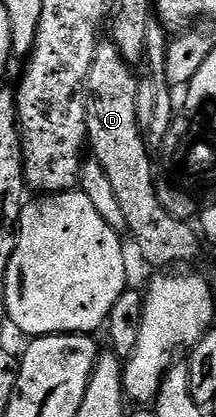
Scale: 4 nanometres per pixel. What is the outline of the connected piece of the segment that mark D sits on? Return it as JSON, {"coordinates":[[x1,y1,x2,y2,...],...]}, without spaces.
{"coordinates":[[100,40,93,55,93,65,89,67,87,88,85,90,85,104,87,106,87,140,94,160,101,163,109,184,117,194,117,203,121,203,121,215,125,215,126,232,135,236,139,249,147,257,152,257,159,265,175,267,178,261,191,261,199,253,198,232,190,229,188,222,181,217,175,217,162,203,160,190,157,188,157,169,151,166,152,150,148,146,144,126,137,119,137,91,140,78,134,77,132,66,121,59,114,41]]}

